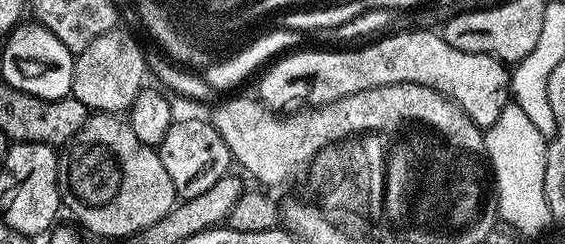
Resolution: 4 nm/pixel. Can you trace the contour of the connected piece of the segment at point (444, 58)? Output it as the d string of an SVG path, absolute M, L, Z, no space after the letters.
M406 29L400 34L393 35L392 38L380 37L371 42L372 46L363 46L360 50L347 50L351 48L296 49L278 60L272 61L262 71L263 79L259 82L257 97L264 106L279 112L282 111L282 106L291 106L294 102L307 102L303 104L310 104L312 107L318 108L326 106L329 102L337 102L362 90L378 86L421 84L425 88L433 88L438 94L445 95L450 102L457 103L480 128L492 126L497 120L497 116L501 116L501 108L505 108L509 101L511 75L508 67L493 56L485 56L477 52L461 52L461 48L453 48L453 44L446 42L442 33L436 32L434 29Z

